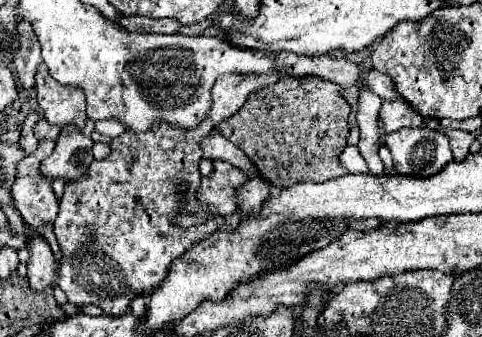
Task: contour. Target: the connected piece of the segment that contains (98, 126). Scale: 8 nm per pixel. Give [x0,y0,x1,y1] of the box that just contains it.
[95,120,125,138]

